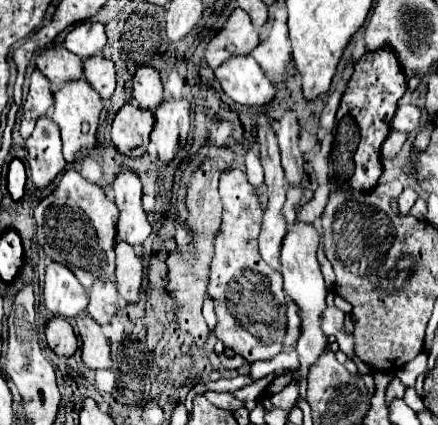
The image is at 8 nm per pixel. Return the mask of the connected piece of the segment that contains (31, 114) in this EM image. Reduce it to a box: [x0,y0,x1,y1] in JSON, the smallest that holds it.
[20,71,54,139]

